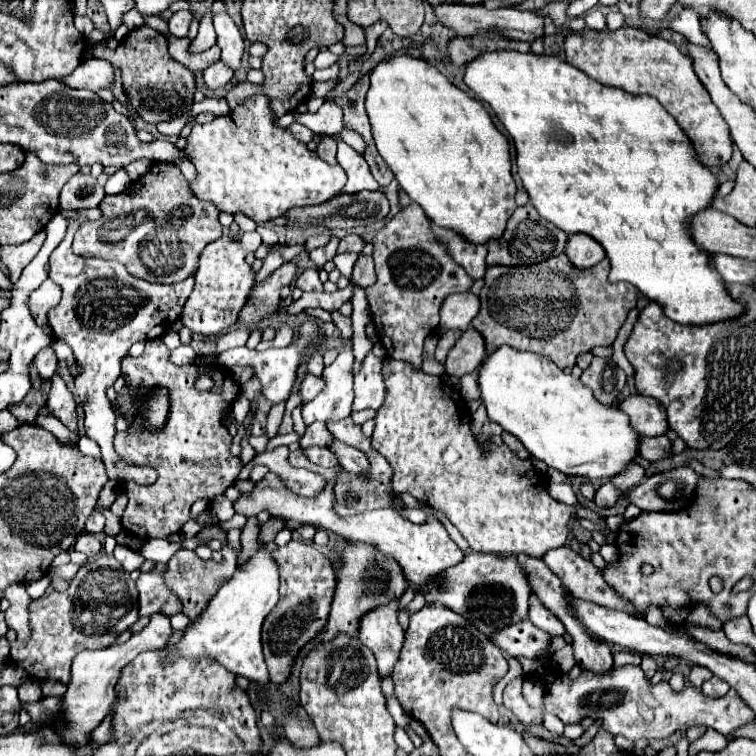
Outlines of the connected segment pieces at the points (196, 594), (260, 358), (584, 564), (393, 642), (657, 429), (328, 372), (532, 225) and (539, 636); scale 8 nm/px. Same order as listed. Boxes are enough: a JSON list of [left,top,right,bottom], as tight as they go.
[[166,539,236,619],[218,321,322,405],[544,547,638,615],[358,601,404,677],[620,395,668,437],[302,352,354,423],[486,203,568,265],[490,619,550,657]]

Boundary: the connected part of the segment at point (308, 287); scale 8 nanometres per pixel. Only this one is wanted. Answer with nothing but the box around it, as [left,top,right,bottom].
[294,269,322,291]

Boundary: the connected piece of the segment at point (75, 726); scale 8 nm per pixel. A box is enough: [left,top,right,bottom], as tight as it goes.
[50,613,172,747]

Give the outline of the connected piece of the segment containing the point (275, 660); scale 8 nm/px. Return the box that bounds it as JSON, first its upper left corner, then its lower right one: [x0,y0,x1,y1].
[262,541,334,685]

